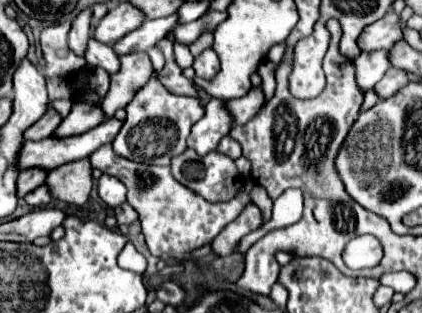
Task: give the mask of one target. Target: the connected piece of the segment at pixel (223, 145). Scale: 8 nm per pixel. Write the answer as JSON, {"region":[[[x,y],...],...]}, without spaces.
{"region":[[[229,135],[221,139],[217,151],[223,153],[223,155],[227,155],[227,157],[231,157],[231,159],[239,159],[239,157],[241,157],[241,147],[239,147],[239,143],[237,143],[235,139],[231,139]]]}

